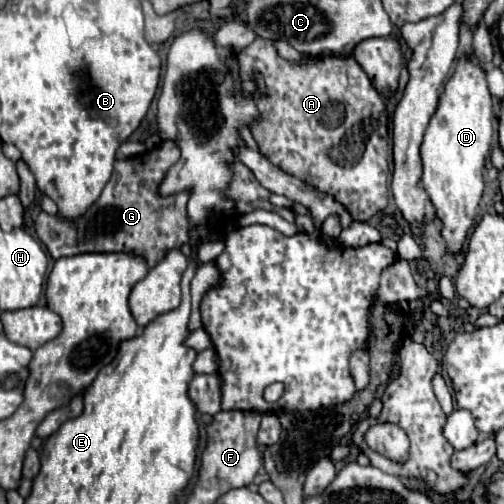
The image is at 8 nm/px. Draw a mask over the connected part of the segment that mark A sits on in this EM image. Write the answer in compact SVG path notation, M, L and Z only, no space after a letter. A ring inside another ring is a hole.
M256 38L250 46L238 52L242 96L250 98L256 94L256 74L264 76L266 94L258 100L258 118L250 124L252 136L258 150L286 174L292 174L320 192L334 196L344 204L354 220L366 222L388 206L388 114L384 96L372 86L366 72L354 58L312 58L302 56L298 62L290 62L276 52L272 40ZM356 148L364 148L356 162Z

